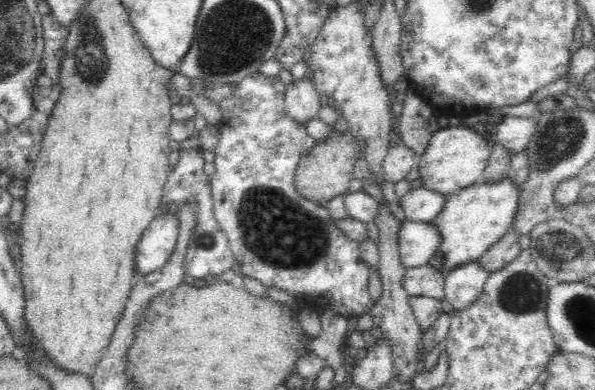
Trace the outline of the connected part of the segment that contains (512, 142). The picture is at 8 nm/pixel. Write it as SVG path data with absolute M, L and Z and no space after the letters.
M505 116L497 125L494 143L500 143L513 156L524 151L535 133L535 117Z

